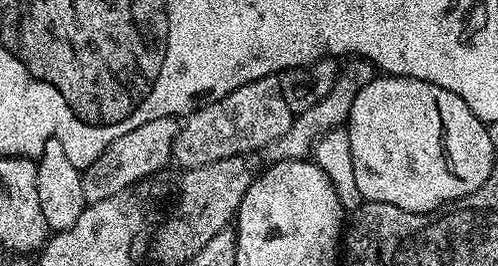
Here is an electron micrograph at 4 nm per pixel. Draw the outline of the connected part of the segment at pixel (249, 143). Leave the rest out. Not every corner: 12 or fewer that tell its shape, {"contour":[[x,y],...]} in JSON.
{"contour":[[279,75],[188,113],[181,169],[264,150],[294,114]]}

